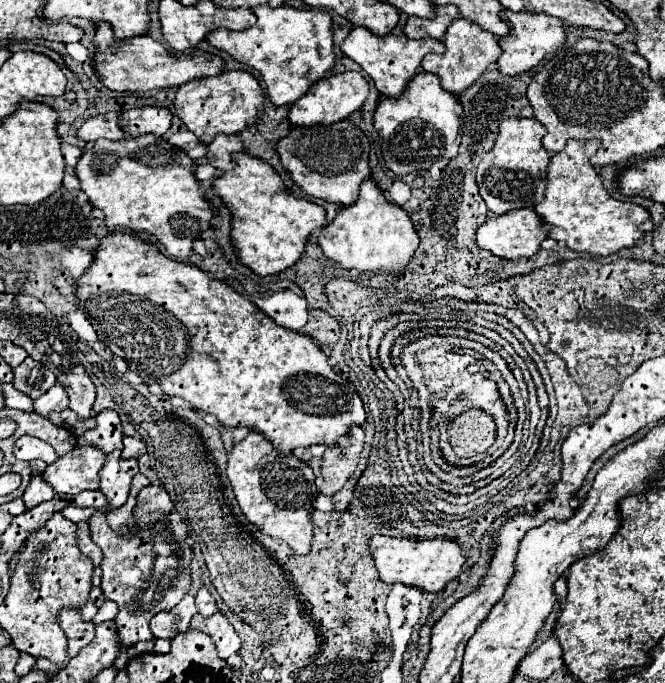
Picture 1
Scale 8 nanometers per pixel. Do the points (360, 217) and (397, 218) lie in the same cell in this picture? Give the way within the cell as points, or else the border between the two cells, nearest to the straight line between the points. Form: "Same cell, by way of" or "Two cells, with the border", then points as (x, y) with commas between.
Same cell, by way of (386, 219)

